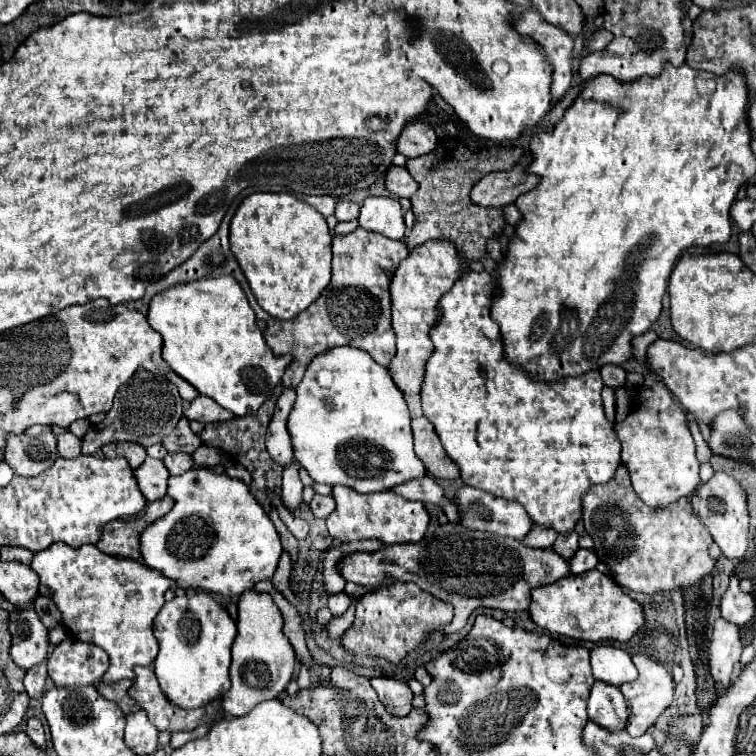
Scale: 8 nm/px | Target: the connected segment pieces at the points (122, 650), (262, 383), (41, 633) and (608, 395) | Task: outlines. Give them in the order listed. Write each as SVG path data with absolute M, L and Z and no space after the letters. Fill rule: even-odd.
M53 543L35 553L31 569L41 579L39 593L51 595L63 611L63 625L79 641L95 643L107 651L111 665L103 681L133 679L133 667L149 667L155 661L159 645L153 635L153 621L165 603L165 591L175 585L173 579L133 559L105 555L95 545L73 549L65 543Z
M223 275L219 279L197 279L187 287L173 287L155 295L147 313L149 325L163 337L163 359L189 381L201 395L211 397L233 415L255 413L281 383L291 355L277 357L257 327L241 285Z
M13 607L9 611L9 633L13 635L13 645L9 653L19 667L31 669L47 659L49 631L41 623L33 607Z
M603 387L603 407L609 421L615 421L615 397L609 387Z

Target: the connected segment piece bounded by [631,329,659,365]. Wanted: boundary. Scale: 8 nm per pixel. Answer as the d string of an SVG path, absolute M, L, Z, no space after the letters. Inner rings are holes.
M645 331L643 335L637 335L633 341L631 341L631 347L633 347L633 359L641 361L643 365L647 365L647 349L651 343L655 343L659 339L659 335L655 331Z

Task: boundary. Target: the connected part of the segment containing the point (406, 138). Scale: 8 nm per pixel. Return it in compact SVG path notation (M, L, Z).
M413 121L409 123L397 141L397 153L413 159L429 155L437 147L437 135L433 127L425 121Z

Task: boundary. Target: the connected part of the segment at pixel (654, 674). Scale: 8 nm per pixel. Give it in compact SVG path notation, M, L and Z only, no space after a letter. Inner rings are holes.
M633 655L633 663L639 671L639 677L631 683L625 683L621 685L621 691L623 691L623 697L627 701L627 707L629 707L629 725L627 725L627 733L631 737L639 737L643 733L647 733L649 727L655 725L655 721L659 719L659 715L671 707L671 703L675 701L675 683L673 683L673 677L669 673L669 669L661 663L661 661L655 661L647 655Z

